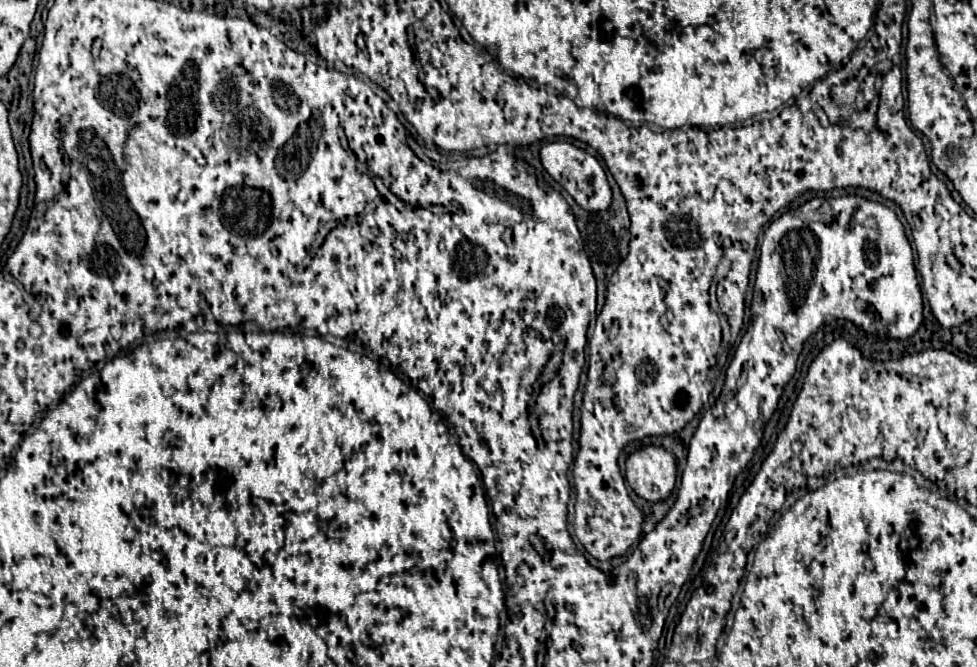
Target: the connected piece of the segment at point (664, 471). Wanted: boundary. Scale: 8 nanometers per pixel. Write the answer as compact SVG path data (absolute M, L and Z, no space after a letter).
M645 446L627 458L625 478L637 496L649 502L661 502L675 488L675 456L665 448Z

